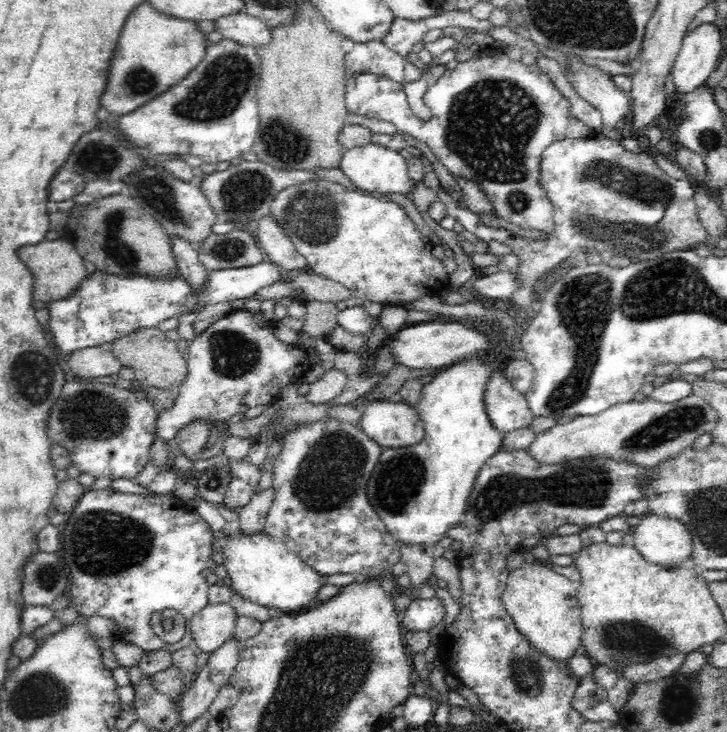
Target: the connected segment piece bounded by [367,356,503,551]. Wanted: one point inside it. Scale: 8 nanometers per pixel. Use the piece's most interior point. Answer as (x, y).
(420, 492)

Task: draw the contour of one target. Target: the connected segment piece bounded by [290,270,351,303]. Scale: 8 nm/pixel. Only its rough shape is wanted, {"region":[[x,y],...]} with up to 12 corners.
{"region":[[303,271],[290,278],[308,300],[342,302],[350,290],[342,284]]}

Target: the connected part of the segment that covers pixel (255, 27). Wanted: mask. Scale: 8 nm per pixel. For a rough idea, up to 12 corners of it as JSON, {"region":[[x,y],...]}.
{"region":[[246,13],[218,18],[215,30],[242,46],[270,45],[270,27]]}

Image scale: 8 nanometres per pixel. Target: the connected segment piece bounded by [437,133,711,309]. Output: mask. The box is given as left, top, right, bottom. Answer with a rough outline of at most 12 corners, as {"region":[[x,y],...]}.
{"region":[[604,134],[554,141],[540,165],[544,242],[468,232],[522,262],[510,300],[580,252],[646,261],[711,244],[695,184]]}

